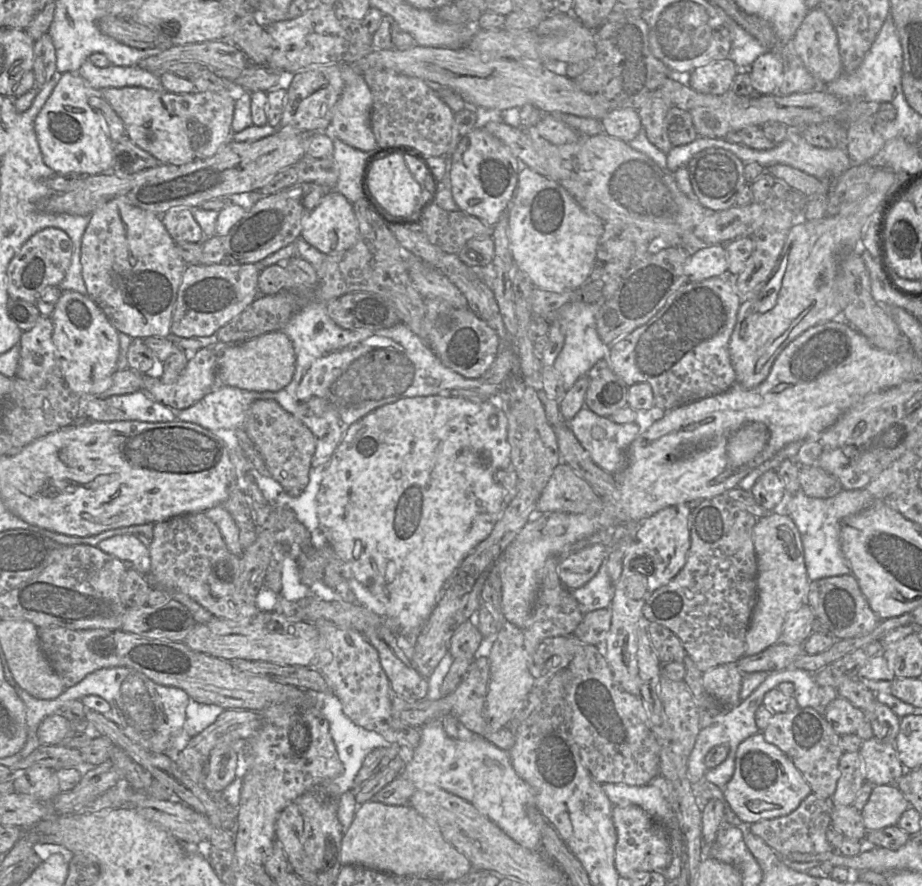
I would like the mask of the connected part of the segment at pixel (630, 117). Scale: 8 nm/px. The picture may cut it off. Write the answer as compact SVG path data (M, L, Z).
M632 108L614 109L601 120L604 132L626 143L632 141L642 129L638 110Z

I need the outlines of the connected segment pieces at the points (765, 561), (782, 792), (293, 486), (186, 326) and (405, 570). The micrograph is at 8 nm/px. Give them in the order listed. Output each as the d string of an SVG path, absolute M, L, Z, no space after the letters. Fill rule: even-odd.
M783 509L757 520L753 544L757 557L756 604L746 632L744 656L759 654L780 641L787 616L806 603L810 583L799 530Z
M762 732L739 745L733 777L723 787L725 804L746 826L791 814L811 793L809 784L793 762L779 748L768 743Z
M274 400L254 401L246 413L244 428L262 455L271 477L281 484L284 492L292 497L299 497L309 484L311 461L317 445L317 439L311 430Z
M256 264L243 265L187 265L178 289L173 312L171 333L182 338L209 337L241 314L258 296L260 271Z
M442 395L407 397L381 406L352 424L333 453L316 496L320 531L346 564L345 578L354 576L385 606L386 616L398 623L399 636L418 635L436 607L448 579L477 545L490 535L500 518L503 512L503 488L496 480L496 473L511 468L507 430L508 419L495 401L474 402Z

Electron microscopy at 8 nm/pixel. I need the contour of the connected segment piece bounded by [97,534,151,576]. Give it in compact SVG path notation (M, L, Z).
M134 534L115 535L101 541L97 547L105 553L117 557L119 560L131 561L140 574L150 573L151 559L149 548Z

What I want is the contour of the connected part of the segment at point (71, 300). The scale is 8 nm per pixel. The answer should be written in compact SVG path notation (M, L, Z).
M75 291L62 292L51 315L51 320L54 326L52 341L66 385L80 397L95 397L102 393L110 386L111 376L117 371L120 351L118 331L89 296Z

